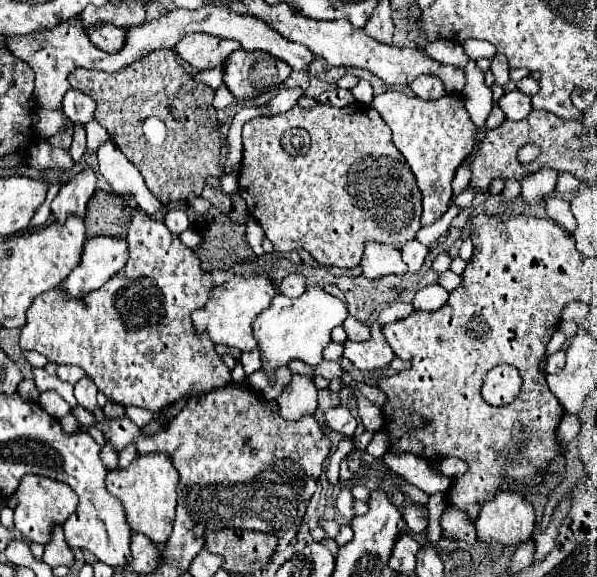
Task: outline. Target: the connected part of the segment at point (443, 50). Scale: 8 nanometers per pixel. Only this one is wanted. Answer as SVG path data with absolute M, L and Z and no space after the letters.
M436 40L436 42L428 44L424 50L426 50L426 54L430 58L438 60L442 65L455 66L463 69L471 60L466 56L462 44L452 42L452 40Z

